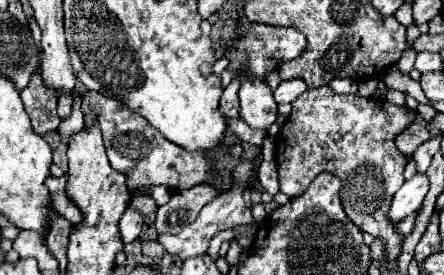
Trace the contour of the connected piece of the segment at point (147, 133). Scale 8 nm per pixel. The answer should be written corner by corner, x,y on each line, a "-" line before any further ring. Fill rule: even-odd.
84,92
84,122
86,126
94,120
100,124
104,134
104,146
110,158
110,164
114,170
120,170
128,176
128,186
132,192
132,206
138,208
144,216
156,212
154,200
144,200
136,194
140,186
152,186
162,184
172,190
184,190
192,188
196,184
202,184
212,176
212,166
204,158
204,152
186,152
184,148
172,144
166,140
156,128
152,128
140,114
132,112
128,106
120,104
120,100
112,100
108,96
100,96
100,92

